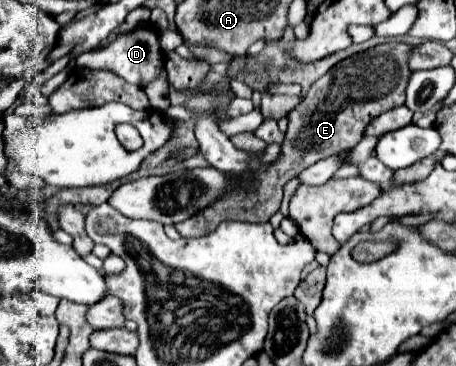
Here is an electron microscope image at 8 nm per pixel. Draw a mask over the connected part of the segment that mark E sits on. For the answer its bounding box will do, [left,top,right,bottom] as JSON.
[175,42,411,238]

